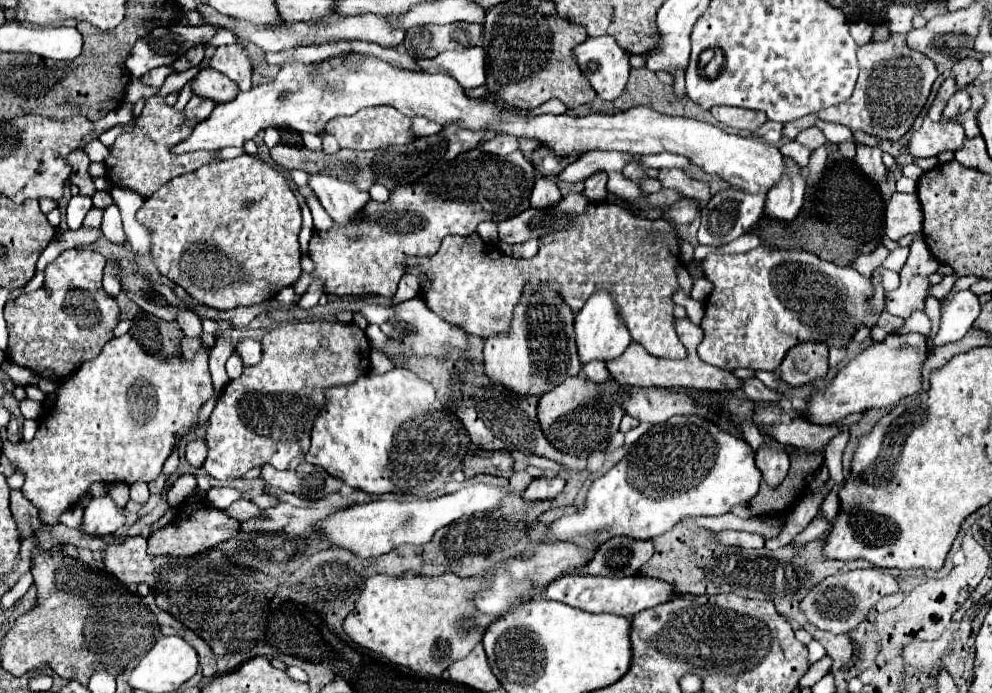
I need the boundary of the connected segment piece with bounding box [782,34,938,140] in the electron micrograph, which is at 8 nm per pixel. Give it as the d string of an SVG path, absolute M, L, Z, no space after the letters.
M892 34L886 42L868 42L860 46L858 64L860 64L860 76L852 96L846 102L828 106L816 114L808 114L800 120L784 124L782 136L794 140L804 128L814 126L816 120L824 120L824 122L838 122L848 126L850 130L862 130L878 138L900 140L910 130L922 106L926 104L930 88L938 76L934 62L928 56L910 50L906 46L904 34Z

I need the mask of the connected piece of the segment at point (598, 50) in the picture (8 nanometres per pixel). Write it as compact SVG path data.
M610 36L588 38L576 50L576 60L602 100L616 100L628 82L630 56Z

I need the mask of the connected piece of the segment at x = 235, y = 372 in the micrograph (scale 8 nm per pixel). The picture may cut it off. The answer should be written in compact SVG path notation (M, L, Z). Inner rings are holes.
M232 354L228 360L226 360L226 372L228 372L228 378L230 380L236 380L240 374L242 374L242 360L238 358L238 354Z

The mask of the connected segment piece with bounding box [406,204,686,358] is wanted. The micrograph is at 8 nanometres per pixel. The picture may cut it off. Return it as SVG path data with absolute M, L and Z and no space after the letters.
M590 204L586 216L578 216L578 220L570 224L570 228L542 236L542 248L534 256L534 260L510 260L508 256L502 256L502 252L498 252L494 244L482 242L478 234L466 238L446 236L442 240L440 250L434 256L410 258L406 264L406 272L416 274L418 278L426 276L420 278L420 286L424 288L424 298L432 312L436 312L450 324L462 326L468 334L476 334L482 338L508 330L514 304L518 302L522 288L528 282L532 282L534 286L546 282L558 288L560 296L566 298L566 304L572 308L572 312L578 312L592 292L606 286L614 292L616 302L620 306L620 314L634 342L642 344L650 354L658 358L686 358L686 348L676 336L672 316L672 294L678 290L676 266L680 264L680 258L674 252L680 250L680 240L682 238L666 220L644 220L632 216L616 204Z

